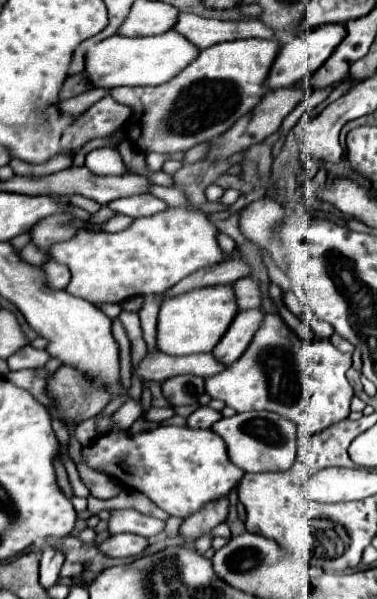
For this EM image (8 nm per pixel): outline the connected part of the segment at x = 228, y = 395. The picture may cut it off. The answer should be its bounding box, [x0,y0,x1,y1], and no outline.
[205,314,353,436]

